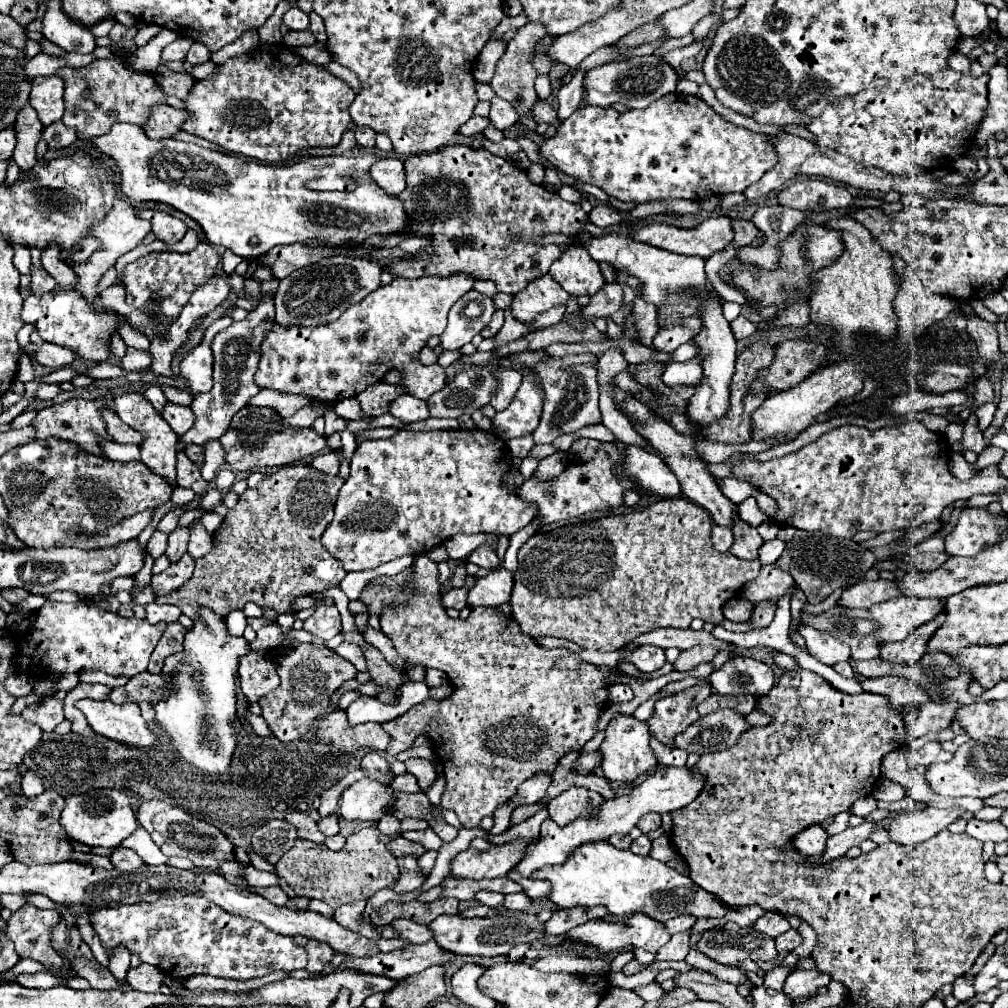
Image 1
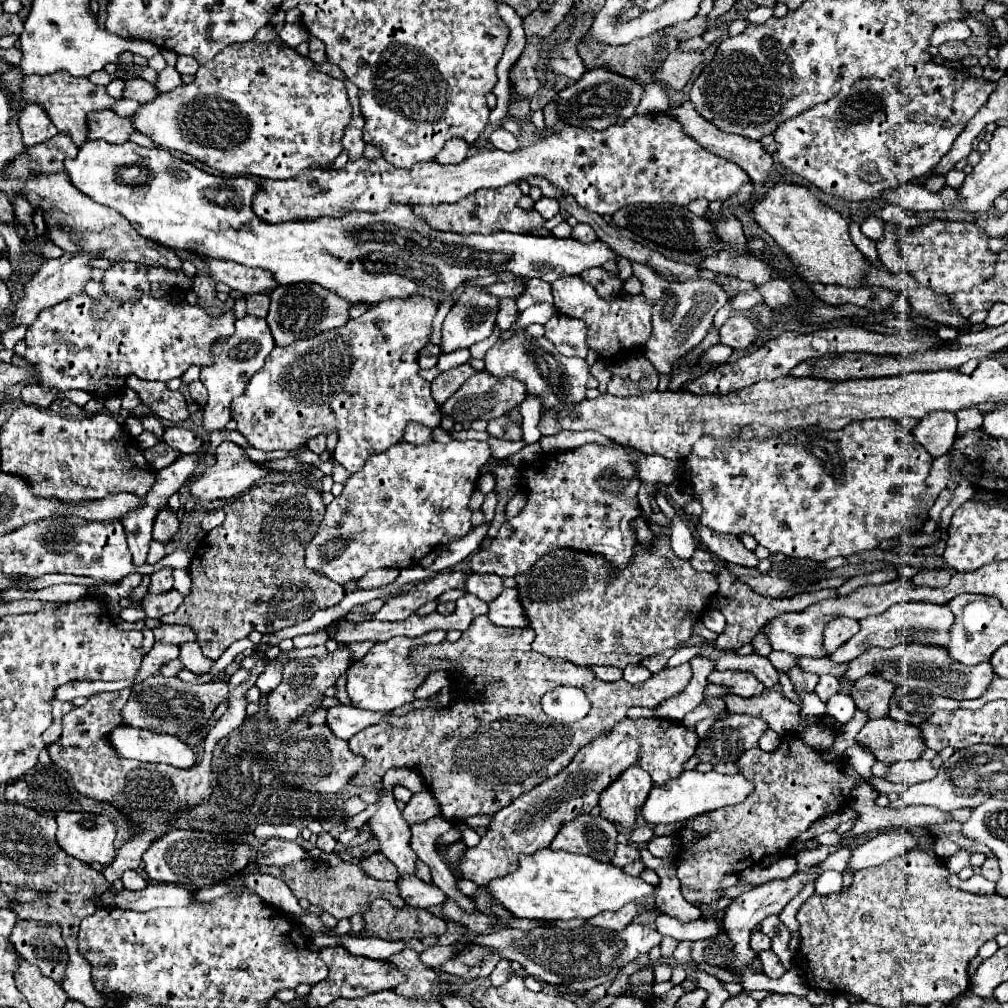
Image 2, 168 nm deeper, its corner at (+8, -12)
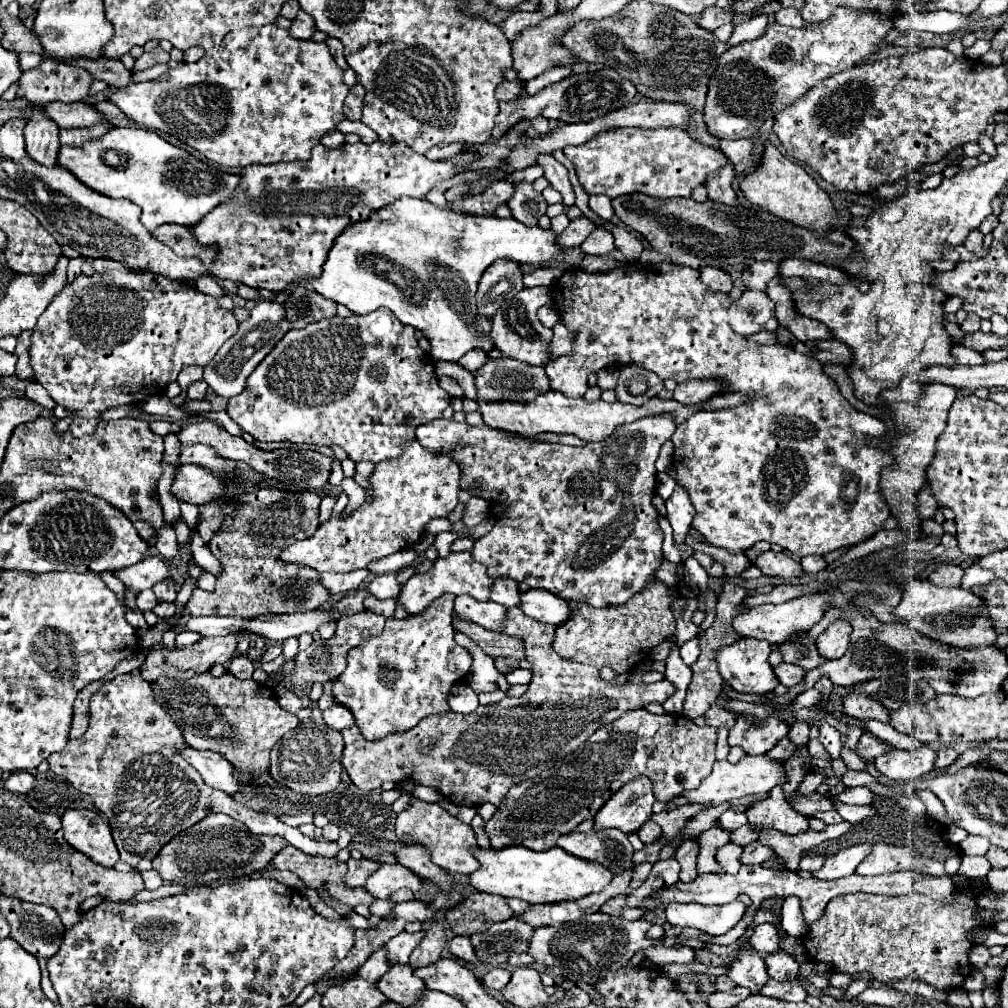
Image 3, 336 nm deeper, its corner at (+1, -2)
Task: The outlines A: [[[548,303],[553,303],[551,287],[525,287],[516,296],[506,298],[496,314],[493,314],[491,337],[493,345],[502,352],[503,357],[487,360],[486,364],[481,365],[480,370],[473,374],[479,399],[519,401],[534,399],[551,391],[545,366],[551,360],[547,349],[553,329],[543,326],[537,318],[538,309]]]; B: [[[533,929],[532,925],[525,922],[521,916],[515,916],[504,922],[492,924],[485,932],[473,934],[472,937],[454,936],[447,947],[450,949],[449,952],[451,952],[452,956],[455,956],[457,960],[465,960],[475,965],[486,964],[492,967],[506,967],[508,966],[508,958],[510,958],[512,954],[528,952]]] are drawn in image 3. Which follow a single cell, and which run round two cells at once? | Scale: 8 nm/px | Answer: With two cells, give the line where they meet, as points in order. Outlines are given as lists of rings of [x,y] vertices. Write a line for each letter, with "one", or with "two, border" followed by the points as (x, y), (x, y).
A: two, border (503, 357), (508, 356), (525, 361), (531, 365), (542, 365), (544, 367)
B: two, border (471, 937), (470, 941), (474, 953), (484, 963)

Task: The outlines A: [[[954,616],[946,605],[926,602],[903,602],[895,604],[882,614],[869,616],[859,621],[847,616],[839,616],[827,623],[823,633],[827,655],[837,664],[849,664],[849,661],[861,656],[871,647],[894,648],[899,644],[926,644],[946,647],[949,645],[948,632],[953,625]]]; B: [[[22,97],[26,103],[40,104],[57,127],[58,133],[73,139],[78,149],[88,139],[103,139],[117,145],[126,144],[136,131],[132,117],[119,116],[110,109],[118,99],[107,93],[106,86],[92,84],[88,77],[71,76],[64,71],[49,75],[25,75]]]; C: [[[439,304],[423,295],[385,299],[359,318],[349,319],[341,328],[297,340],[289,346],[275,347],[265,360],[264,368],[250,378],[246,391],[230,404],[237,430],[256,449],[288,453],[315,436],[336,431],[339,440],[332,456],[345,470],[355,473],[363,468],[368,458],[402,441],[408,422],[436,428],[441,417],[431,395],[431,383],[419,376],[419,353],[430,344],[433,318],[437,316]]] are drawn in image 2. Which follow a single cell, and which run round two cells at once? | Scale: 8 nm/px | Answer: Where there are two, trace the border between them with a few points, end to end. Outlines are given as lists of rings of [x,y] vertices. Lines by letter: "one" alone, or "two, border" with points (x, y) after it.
A: two, border (860, 621), (859, 628), (832, 653), (832, 656)
B: two, border (109, 109), (93, 111), (87, 117), (88, 138)
C: one

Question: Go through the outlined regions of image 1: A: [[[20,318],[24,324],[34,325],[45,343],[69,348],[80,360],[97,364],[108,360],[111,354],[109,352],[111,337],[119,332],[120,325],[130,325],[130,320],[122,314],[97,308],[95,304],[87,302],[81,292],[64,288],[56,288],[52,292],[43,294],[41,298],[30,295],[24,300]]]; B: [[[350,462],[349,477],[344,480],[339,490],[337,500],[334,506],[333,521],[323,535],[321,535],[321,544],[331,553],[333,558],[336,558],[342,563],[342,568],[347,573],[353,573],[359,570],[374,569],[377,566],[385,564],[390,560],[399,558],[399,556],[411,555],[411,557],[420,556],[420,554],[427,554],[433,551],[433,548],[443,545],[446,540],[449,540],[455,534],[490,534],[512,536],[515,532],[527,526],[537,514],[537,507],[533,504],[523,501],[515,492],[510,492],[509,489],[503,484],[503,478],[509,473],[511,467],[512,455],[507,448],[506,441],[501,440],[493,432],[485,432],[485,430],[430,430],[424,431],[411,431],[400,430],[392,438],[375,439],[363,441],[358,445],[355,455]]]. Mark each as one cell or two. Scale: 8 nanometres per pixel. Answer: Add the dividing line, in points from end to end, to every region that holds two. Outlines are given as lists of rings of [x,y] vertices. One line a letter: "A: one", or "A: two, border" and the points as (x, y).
A: two, border (40, 298), (41, 315), (34, 325)
B: one

